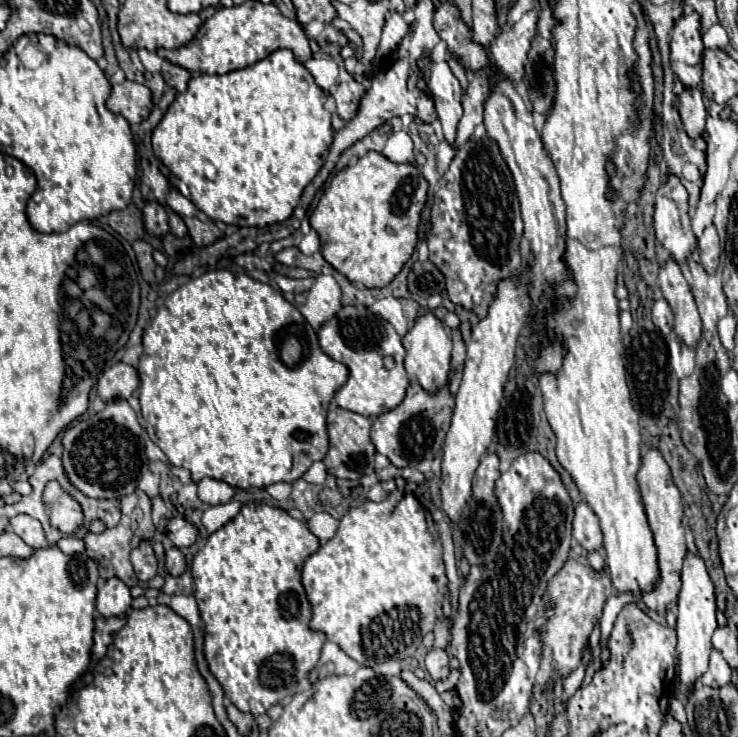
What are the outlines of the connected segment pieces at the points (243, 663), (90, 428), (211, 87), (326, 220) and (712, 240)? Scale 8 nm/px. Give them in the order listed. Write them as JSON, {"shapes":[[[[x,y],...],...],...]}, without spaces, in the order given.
{"shapes":[[[[253,503],[253,509],[251,505],[243,505],[235,519],[211,533],[205,547],[193,557],[191,575],[195,583],[195,599],[205,623],[205,659],[209,671],[223,687],[225,697],[245,713],[259,717],[267,713],[269,707],[289,699],[287,681],[291,675],[293,685],[297,685],[319,661],[325,635],[309,629],[311,607],[301,585],[301,567],[317,549],[319,539],[303,521],[293,519],[279,507]]],[[[111,401],[101,413],[85,415],[83,419],[75,421],[73,427],[69,427],[63,435],[63,465],[71,479],[71,483],[83,491],[85,495],[99,499],[99,497],[113,497],[121,499],[135,491],[137,481],[141,477],[141,471],[147,465],[145,459],[145,441],[143,441],[143,427],[139,425],[139,419],[135,411],[129,407],[127,401]]],[[[279,49],[271,53],[269,57],[257,61],[255,65],[249,65],[245,69],[237,69],[225,75],[195,75],[189,81],[189,87],[185,93],[179,93],[175,101],[169,105],[167,113],[159,121],[159,125],[153,129],[153,151],[159,159],[160,171],[169,179],[169,183],[183,193],[199,211],[211,217],[211,221],[221,221],[225,225],[247,225],[247,227],[269,227],[283,223],[291,217],[295,205],[301,199],[303,189],[313,181],[313,177],[319,173],[321,165],[325,163],[325,153],[329,147],[329,141],[333,141],[333,127],[331,127],[331,113],[323,107],[327,99],[327,93],[315,85],[311,73],[295,59],[295,55],[289,49]]],[[[369,151],[355,165],[341,169],[329,183],[319,205],[313,209],[309,223],[319,233],[321,253],[349,281],[365,287],[385,287],[401,271],[417,243],[419,213],[427,199],[427,181],[421,171],[409,163],[393,163],[377,151]]],[[[713,225],[705,227],[703,235],[699,237],[697,241],[697,247],[699,247],[699,257],[701,257],[701,265],[703,269],[713,275],[717,265],[719,265],[719,253],[721,253],[721,247],[719,247],[719,235],[715,231]]]]}

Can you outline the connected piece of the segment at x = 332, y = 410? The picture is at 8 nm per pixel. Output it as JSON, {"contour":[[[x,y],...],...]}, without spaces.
{"contour":[[[329,405],[327,429],[329,445],[339,455],[347,471],[355,471],[359,477],[373,473],[375,447],[369,439],[371,421],[359,413]]]}

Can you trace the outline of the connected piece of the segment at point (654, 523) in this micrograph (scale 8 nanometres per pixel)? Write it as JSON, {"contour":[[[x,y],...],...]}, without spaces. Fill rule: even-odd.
{"contour":[[[649,447],[641,459],[641,467],[637,471],[637,483],[639,483],[639,491],[641,491],[641,499],[643,499],[643,507],[649,519],[649,527],[653,531],[653,539],[657,545],[657,553],[659,553],[659,569],[661,569],[661,581],[657,585],[657,589],[649,595],[643,597],[645,605],[657,613],[665,613],[667,605],[671,601],[677,599],[679,587],[681,587],[681,579],[679,579],[679,571],[683,565],[683,555],[685,555],[685,527],[683,527],[683,503],[681,503],[681,493],[673,483],[673,475],[669,465],[665,463],[663,455],[655,449]]]}

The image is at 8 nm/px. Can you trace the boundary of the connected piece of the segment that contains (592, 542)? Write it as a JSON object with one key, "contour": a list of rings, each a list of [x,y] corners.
{"contour":[[[581,501],[575,505],[575,517],[573,517],[573,537],[587,549],[587,551],[601,551],[601,529],[599,529],[599,519],[591,511],[591,507]]]}

